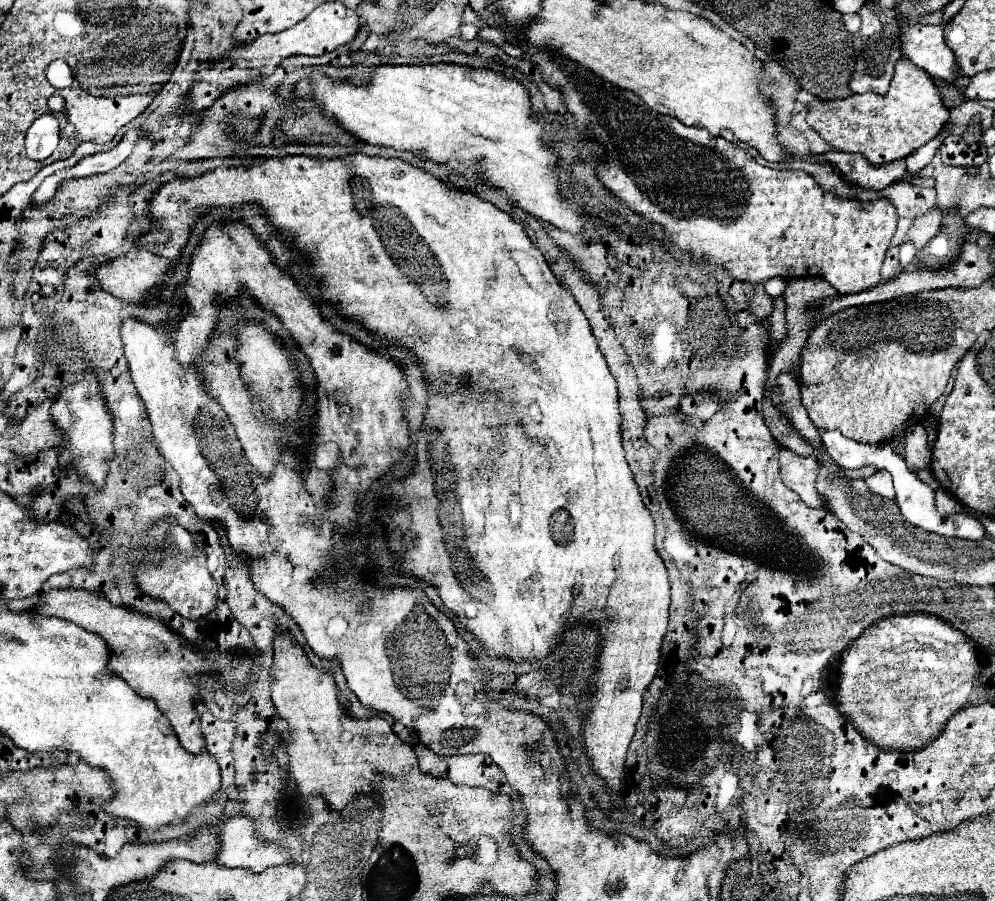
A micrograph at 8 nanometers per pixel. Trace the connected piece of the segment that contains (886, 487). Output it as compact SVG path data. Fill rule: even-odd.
M877 470L873 476L867 478L867 484L869 484L869 488L871 488L875 494L885 496L885 498L893 498L893 482L891 482L889 472Z

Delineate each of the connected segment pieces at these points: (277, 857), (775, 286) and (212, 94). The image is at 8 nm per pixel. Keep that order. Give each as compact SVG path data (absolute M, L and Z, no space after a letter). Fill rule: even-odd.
M235 816L219 826L219 850L217 862L229 868L247 868L251 872L263 872L271 866L289 864L289 852L279 846L267 846L257 838L253 820Z
M773 278L773 280L767 280L765 282L765 292L775 298L775 296L781 296L785 292L785 280L781 278Z
M341 2L319 4L305 20L301 20L301 24L287 28L279 34L265 34L251 44L241 44L233 52L229 52L229 56L221 62L203 64L195 72L197 84L191 90L193 110L209 108L219 96L223 96L231 88L237 88L237 86L243 86L243 84L271 76L273 70L279 66L279 62L291 54L321 56L325 52L335 50L337 46L349 44L349 40L353 40L353 36L357 34L357 28L359 28L359 14L357 12L345 8ZM245 70L249 70L249 72L245 72Z

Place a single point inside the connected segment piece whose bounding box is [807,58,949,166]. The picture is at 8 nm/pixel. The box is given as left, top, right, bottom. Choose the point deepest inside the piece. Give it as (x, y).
(881, 128)

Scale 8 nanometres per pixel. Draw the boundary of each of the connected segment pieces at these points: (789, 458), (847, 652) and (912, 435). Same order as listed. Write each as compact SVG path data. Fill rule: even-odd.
M785 448L779 450L779 468L781 468L781 480L785 486L789 486L793 492L799 494L799 498L807 506L825 508L821 504L821 498L815 492L815 476L817 476L817 462L813 456L797 456L795 452L789 452Z
M895 614L869 626L823 670L823 692L865 740L883 750L921 750L945 728L947 720L965 708L979 672L979 648L963 632L933 614Z
M921 424L909 428L909 440L905 440L905 460L911 470L921 470L931 462L931 450L927 448L927 434Z

